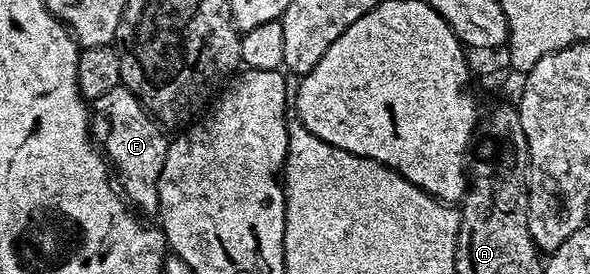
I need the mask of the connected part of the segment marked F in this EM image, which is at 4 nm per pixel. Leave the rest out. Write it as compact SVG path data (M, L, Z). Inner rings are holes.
M123 85L106 92L106 96L95 98L94 106L104 113L104 118L108 121L106 157L118 175L123 197L141 215L155 215L160 208L158 180L162 176L162 164L166 164L169 135L138 100L138 96L131 94Z

